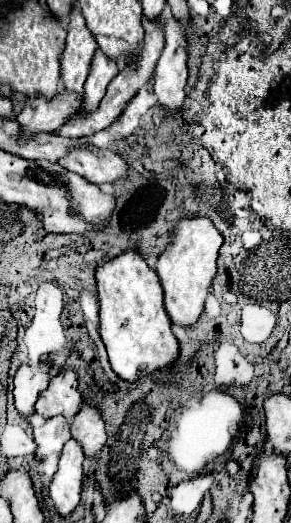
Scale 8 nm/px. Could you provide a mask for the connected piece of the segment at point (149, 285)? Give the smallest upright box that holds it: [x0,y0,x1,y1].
[95,249,179,381]

